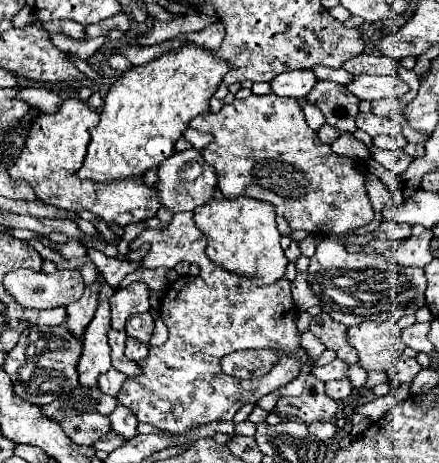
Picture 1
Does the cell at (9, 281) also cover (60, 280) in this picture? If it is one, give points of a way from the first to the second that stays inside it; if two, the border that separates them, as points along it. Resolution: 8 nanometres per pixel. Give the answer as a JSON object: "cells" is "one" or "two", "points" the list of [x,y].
{"cells":"one","points":[[35,281]]}

